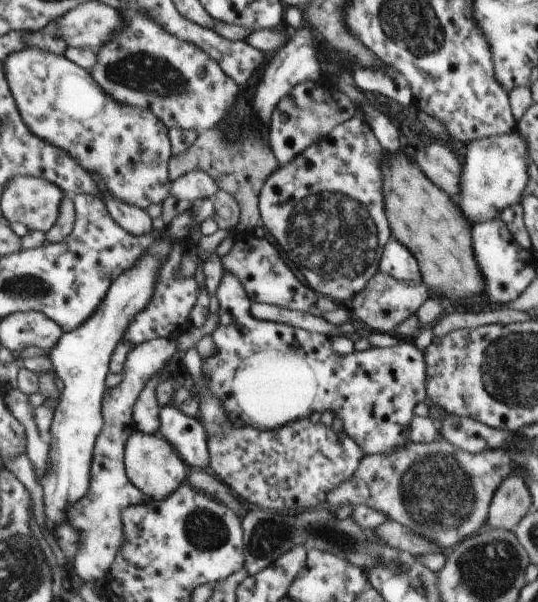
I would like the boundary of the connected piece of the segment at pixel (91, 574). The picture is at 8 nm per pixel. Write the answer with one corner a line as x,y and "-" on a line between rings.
156,338
133,347
126,357
121,382
116,387
108,389
104,395
104,426
95,442
91,491
68,509
67,523
76,527
76,531
80,533
80,547
71,570
86,583
103,578
110,579
113,563
124,541
121,515
126,507
142,504
146,499
146,495
130,483
124,471
124,443
136,427
134,425
136,399
139,399
148,381
158,375
160,369
169,365
177,351
177,341
168,338

